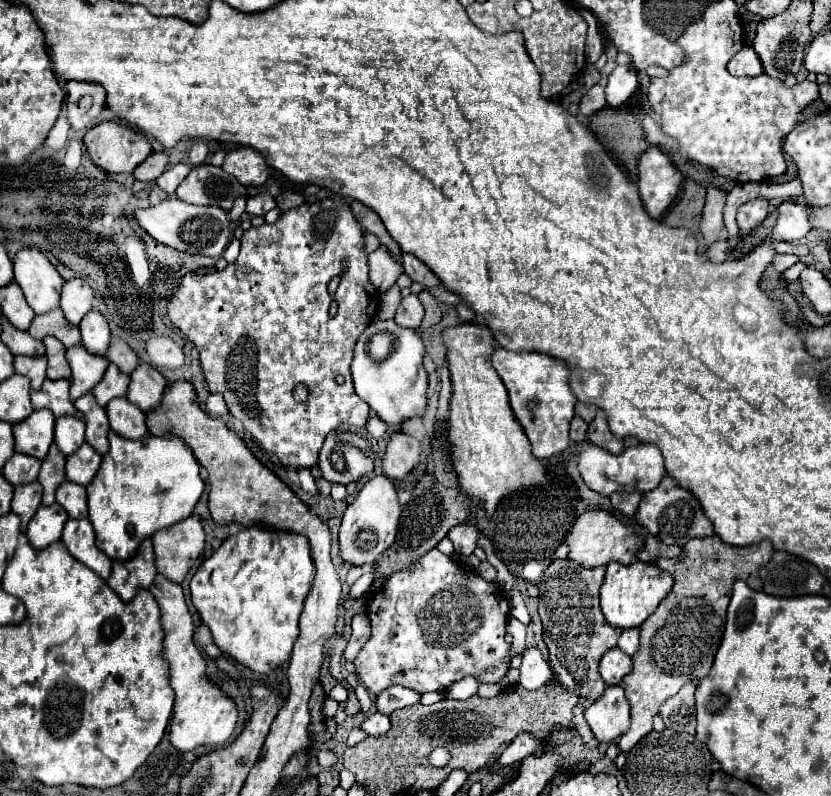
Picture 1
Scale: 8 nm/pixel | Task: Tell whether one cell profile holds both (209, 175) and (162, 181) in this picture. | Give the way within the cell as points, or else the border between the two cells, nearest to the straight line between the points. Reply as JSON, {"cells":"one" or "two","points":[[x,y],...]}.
{"cells":"two","points":[[175,196],[176,189],[178,189],[178,187],[184,182],[184,179],[188,177],[190,171],[193,169],[193,166]]}

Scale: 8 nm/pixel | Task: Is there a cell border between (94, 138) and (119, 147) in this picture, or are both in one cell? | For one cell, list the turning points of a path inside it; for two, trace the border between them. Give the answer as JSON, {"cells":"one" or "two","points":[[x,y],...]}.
{"cells":"one","points":[[107,146]]}

